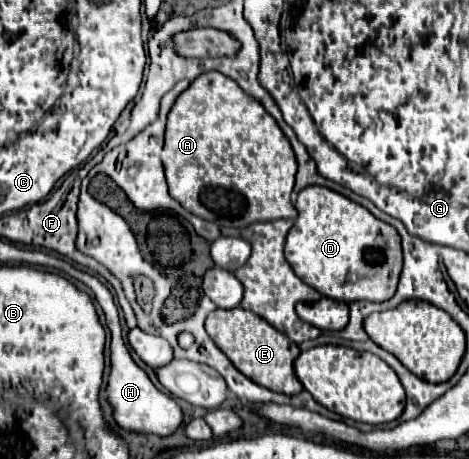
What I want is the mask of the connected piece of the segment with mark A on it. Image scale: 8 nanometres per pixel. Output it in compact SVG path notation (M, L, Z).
M220 72L200 74L176 98L168 114L162 162L170 196L178 200L188 212L204 220L212 220L218 226L246 228L254 222L296 218L296 208L290 200L296 176L296 158L288 138L256 98L242 92L242 88L232 78L226 78Z

